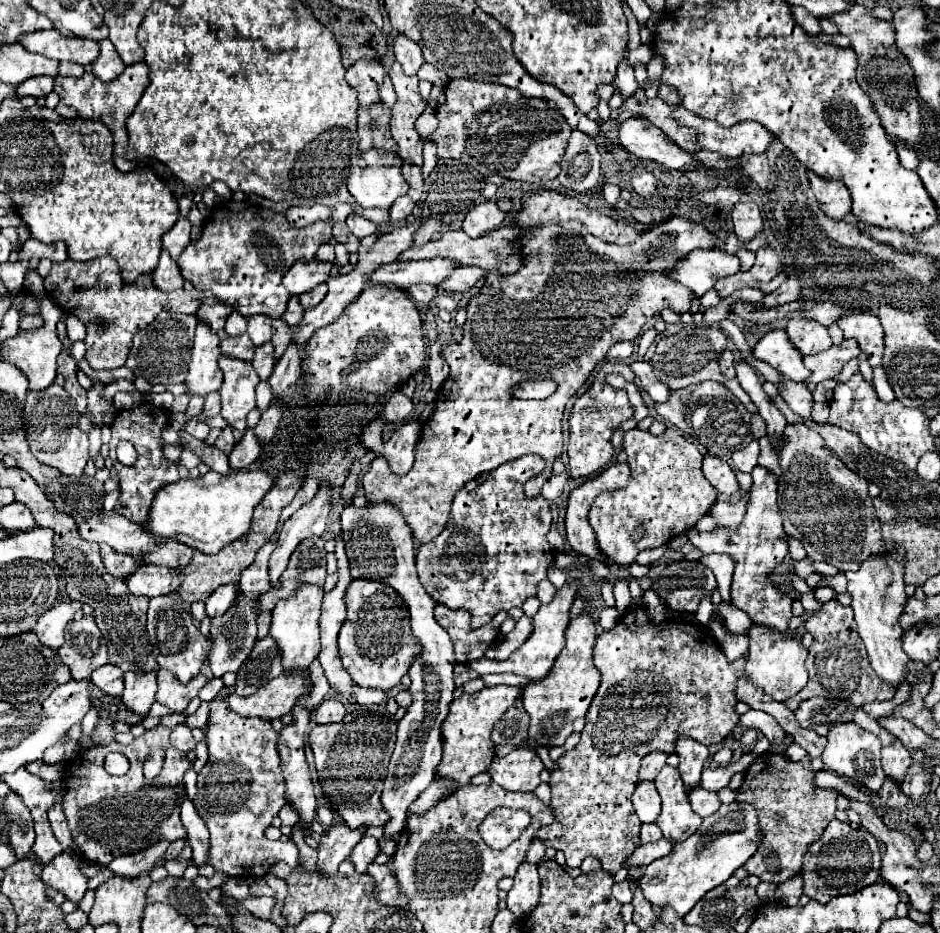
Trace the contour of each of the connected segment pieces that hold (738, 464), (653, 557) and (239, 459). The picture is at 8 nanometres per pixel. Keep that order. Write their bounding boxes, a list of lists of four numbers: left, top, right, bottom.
[[731,439,759,473],[635,547,667,565],[229,429,263,469]]

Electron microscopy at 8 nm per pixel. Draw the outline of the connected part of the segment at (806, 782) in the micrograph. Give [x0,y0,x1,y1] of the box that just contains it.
[737,751,837,885]

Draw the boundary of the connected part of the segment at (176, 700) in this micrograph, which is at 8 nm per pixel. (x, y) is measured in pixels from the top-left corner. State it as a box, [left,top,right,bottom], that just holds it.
[157,669,207,713]

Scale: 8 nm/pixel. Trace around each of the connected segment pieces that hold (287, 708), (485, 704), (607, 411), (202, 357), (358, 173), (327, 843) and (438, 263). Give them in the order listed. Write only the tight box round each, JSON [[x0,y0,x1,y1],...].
[[225,673,305,721],[435,685,519,785],[569,363,633,479],[185,323,223,397],[347,149,409,209],[317,823,365,877],[371,259,455,287]]

